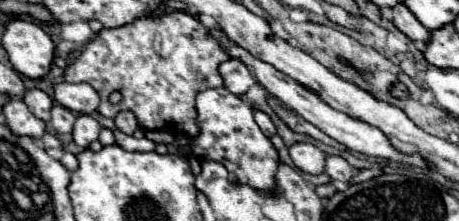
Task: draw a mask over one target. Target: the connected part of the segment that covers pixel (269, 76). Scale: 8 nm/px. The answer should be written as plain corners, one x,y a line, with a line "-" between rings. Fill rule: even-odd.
212,29
210,33
212,33
220,43
222,43
224,51
226,51
230,57
240,59
240,61
244,61
246,65
254,65
256,79
258,79
258,83
260,83
262,87
266,87
274,97
278,97
284,105
288,105
290,109
294,109
300,117
304,117
306,121
310,121
312,125
316,125
318,129
322,129
326,135
330,135
330,137
334,137
336,141
344,143
350,151
366,153
366,155
372,155
372,157
384,157
384,159
390,159
390,161
402,161
402,163
408,163
408,165
426,167
426,163
424,163
424,159
422,159
420,155
402,155
402,153
398,153
398,151
390,145
390,141
386,139
386,135
384,135
382,131
378,131
376,127
372,127
372,125
368,125
368,123
364,123
364,121
352,119
352,117
348,117
348,115
344,115
344,113
340,113
340,111
332,109
332,107
330,107
330,105
326,105
318,95
314,95
312,91
308,91
304,85
300,85
300,83
298,83
298,81
294,81
292,77
288,77
288,75
284,75
284,73
276,71
272,65
268,65
268,63
264,63
264,61
260,61
260,59
252,57
246,49
238,47
236,43
232,43
230,39
226,39
226,37
224,37
222,33
218,33
216,29

